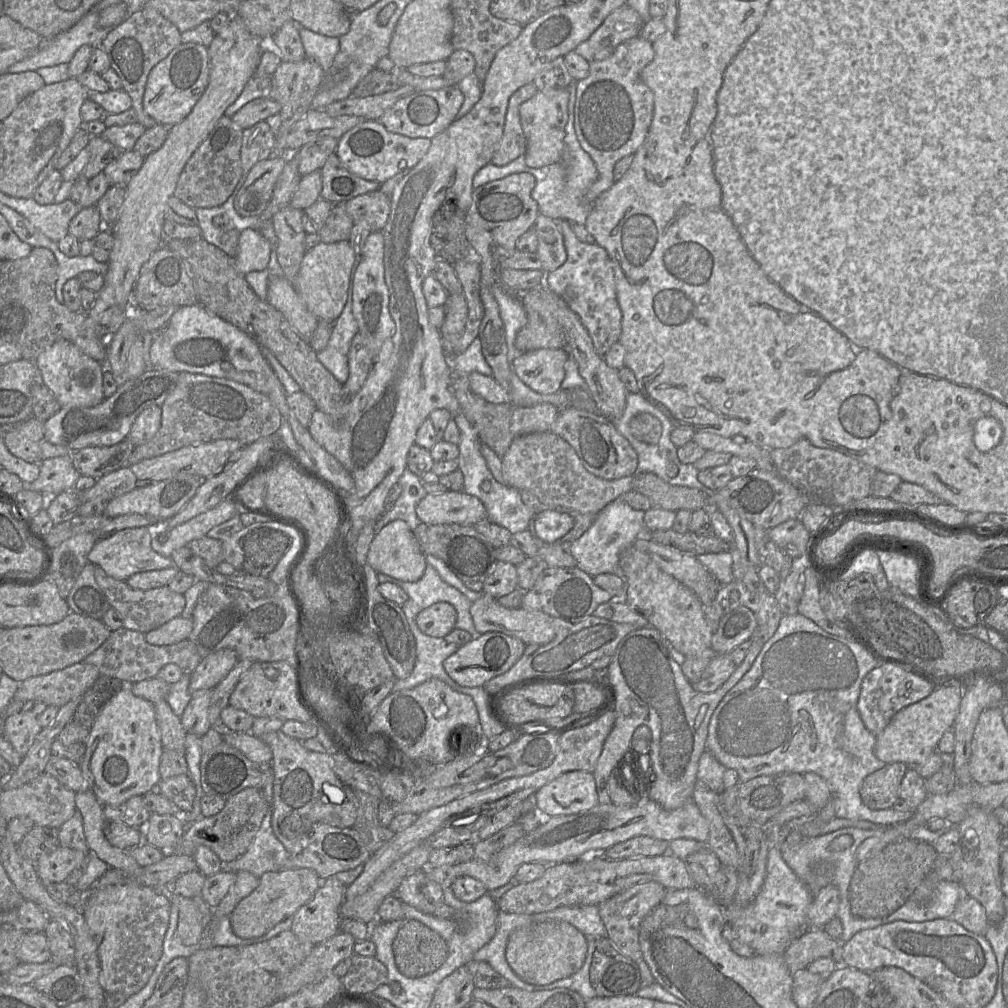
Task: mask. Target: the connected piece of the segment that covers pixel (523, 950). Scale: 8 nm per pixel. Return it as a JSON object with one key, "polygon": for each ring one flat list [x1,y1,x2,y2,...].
{"polygon":[[546,920,523,925,508,938,505,957,515,974,532,985,546,985,575,974,587,954,586,936,567,922]]}

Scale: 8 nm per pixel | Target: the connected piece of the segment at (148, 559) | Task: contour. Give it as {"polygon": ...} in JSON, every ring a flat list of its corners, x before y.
{"polygon":[[154,526,128,528,116,532,109,538,96,541,88,554,88,562,101,567,108,576,119,581,126,581,135,573,161,570,174,566,170,557,163,556,152,549,153,528]]}

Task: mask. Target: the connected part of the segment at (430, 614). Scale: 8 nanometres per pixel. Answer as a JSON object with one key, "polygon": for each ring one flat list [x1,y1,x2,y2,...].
{"polygon":[[437,602,417,615,416,624,424,634,444,638,455,628,456,620,454,606,447,602]]}

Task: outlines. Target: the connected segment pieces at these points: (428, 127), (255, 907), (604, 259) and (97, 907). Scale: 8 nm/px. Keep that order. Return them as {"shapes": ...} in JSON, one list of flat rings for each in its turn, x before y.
{"shapes":[[[457,86,414,92,398,100,378,120,393,133,411,138,429,138,446,130,456,119,464,102,464,95]],[[309,868,281,869,277,872,266,872,259,878,258,886,244,897,230,915,234,934,240,938,259,937,276,924,290,918,314,896,322,880]],[[554,220,563,236,567,258,559,268,545,274,544,285,565,301,580,318,588,331,600,357,619,341,621,335,621,310,618,305,614,269,605,249,595,244,580,241,567,220]],[[140,884,111,885,95,891,83,904,82,914,97,943,100,962,100,984,105,993,132,996,148,982,162,955,163,940,169,925,171,904,154,888]]]}

